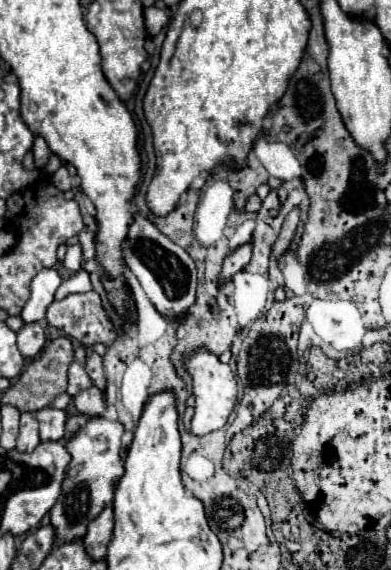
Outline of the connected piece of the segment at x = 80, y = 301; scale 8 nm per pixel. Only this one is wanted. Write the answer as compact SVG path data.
M90 290L84 294L70 294L60 302L52 302L46 310L46 322L65 334L76 338L84 346L94 342L110 344L114 340L114 328L108 320L100 296Z

